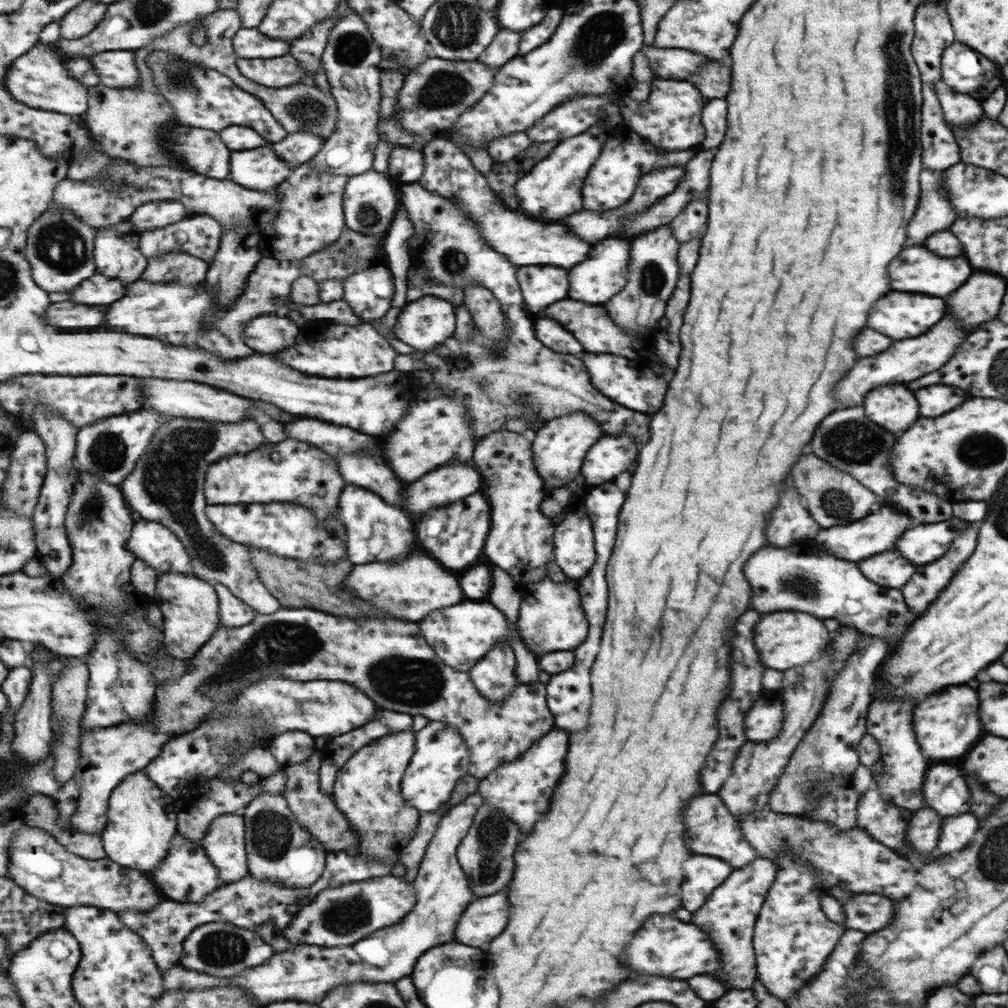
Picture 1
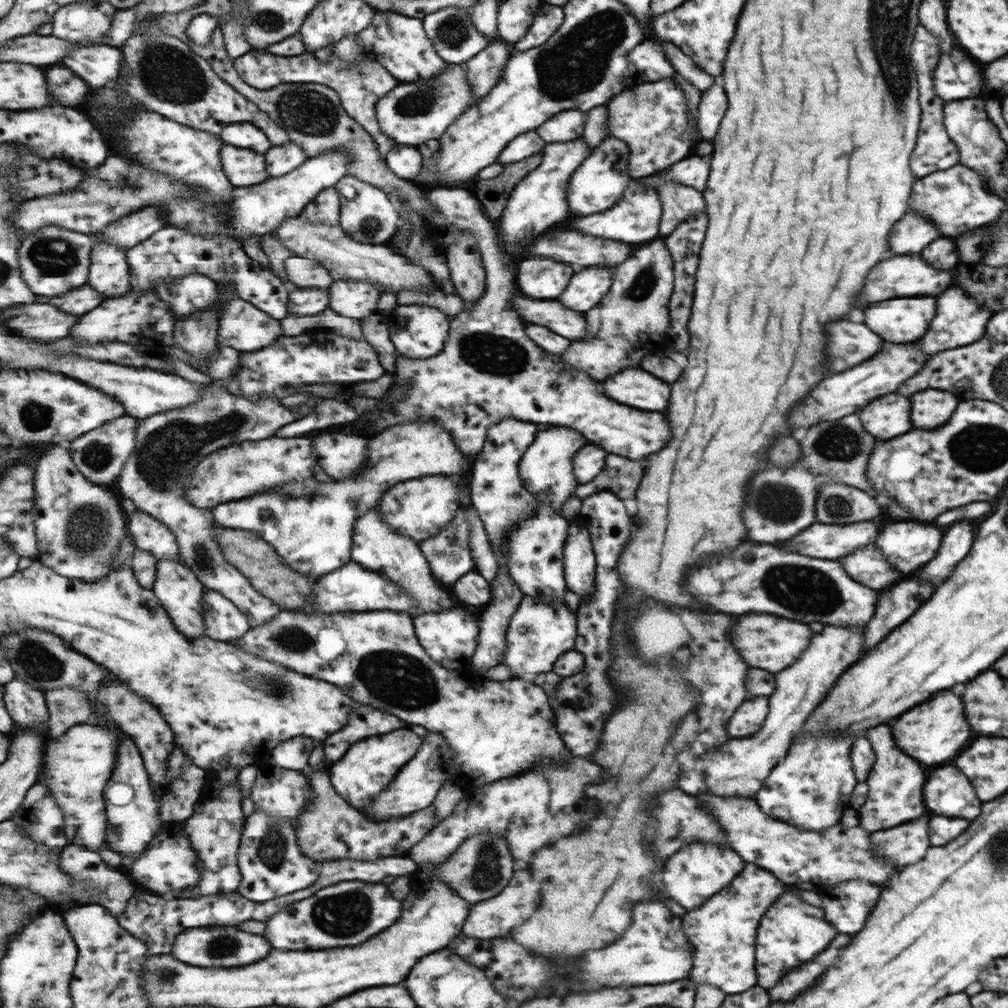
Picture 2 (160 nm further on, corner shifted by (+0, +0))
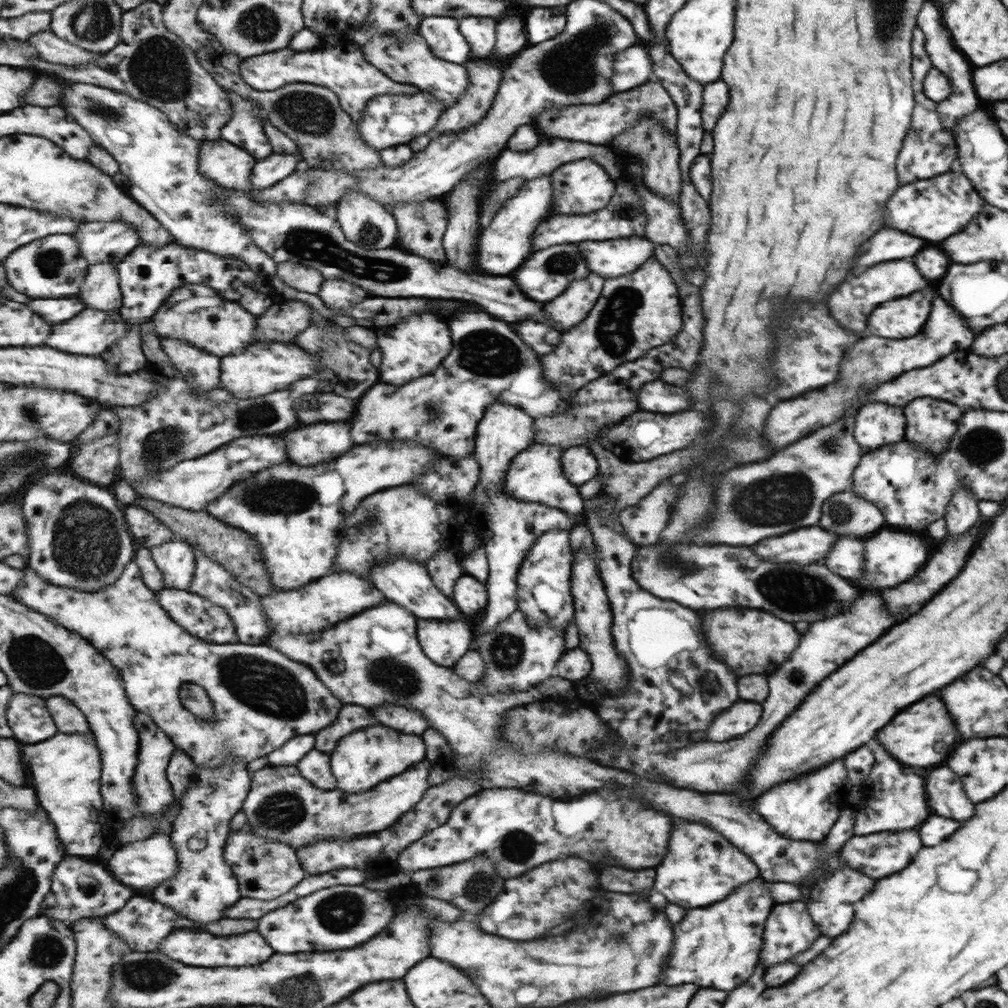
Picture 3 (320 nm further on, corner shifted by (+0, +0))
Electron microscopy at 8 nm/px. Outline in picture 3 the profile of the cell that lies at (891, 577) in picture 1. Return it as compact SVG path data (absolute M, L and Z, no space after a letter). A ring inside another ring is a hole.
M837 538L833 540L833 546L827 552L827 556L819 562L843 578L859 579L865 575L863 560L865 560L863 544L859 542L859 538L857 540Z

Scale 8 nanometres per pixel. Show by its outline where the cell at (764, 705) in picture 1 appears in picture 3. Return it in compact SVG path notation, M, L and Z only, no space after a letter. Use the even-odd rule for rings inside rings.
M735 702L733 706L729 706L727 710L723 710L721 714L715 716L715 722L711 722L707 726L705 738L707 740L729 740L733 736L739 736L747 730L751 730L757 720L761 716L761 706L753 704L753 702Z

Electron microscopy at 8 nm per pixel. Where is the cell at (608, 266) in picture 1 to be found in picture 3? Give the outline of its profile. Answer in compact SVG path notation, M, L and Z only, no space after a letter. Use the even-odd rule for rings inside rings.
M593 274L589 280L575 280L569 284L569 292L565 292L565 296L557 296L557 300L543 304L543 316L557 330L569 330L571 326L579 324L601 296L604 279Z

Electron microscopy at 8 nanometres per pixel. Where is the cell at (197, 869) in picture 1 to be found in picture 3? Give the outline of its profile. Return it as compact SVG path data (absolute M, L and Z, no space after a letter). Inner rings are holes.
M169 831L165 833L157 833L145 840L145 842L135 842L135 844L127 844L125 848L121 845L115 847L115 854L110 856L111 860L107 862L107 868L113 872L115 878L119 878L123 884L127 886L135 886L135 888L157 888L164 884L165 880L169 880L171 876L175 876L179 870L179 862L177 851L173 846L172 838Z

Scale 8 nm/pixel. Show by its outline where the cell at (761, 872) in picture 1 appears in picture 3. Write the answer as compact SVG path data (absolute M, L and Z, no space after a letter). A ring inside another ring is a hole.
M760 876L737 887L731 895L707 908L687 910L683 920L673 924L673 952L661 968L663 986L701 984L701 988L733 990L737 984L749 978L755 962L759 960L763 943L765 920L774 907L773 899L766 889L766 881Z

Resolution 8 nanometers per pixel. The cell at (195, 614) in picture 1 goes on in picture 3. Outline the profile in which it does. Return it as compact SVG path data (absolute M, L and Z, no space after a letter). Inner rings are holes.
M175 538L153 547L153 559L165 577L167 589L189 590L196 576L197 556L188 541Z

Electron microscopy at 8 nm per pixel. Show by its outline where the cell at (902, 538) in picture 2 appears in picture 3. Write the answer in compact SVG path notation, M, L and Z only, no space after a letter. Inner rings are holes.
M883 530L865 538L867 542L863 544L865 548L865 575L861 580L849 580L864 593L871 588L881 590L881 588L891 588L901 582L905 583L907 578L912 578L915 572L925 564L925 560L931 554L931 544L927 546L923 540L919 540L913 534L903 534L901 532L887 532ZM869 538L869 540L867 540Z

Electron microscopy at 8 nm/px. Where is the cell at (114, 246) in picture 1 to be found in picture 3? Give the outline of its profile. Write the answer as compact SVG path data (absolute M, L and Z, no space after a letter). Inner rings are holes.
M93 264L85 278L81 300L89 308L117 312L124 306L119 272L115 264Z

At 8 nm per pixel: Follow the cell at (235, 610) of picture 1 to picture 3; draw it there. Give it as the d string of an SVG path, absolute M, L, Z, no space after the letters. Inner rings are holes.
M165 588L156 591L156 599L169 613L169 616L172 616L173 620L177 621L177 624L180 624L185 630L188 630L197 638L217 644L239 643L239 635L235 623L232 622L228 610L225 610L222 606L217 606L214 602L188 590Z

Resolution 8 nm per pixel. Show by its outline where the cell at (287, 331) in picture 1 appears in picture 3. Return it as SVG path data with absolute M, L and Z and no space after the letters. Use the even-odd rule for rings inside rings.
M189 283L173 291L173 294L159 307L152 321L156 324L157 336L161 340L166 337L186 340L211 354L226 357L237 353L235 350L239 348L247 348L251 340L255 344L255 328L257 328L255 320L257 318L251 312L247 312L241 304L219 296L213 288L205 284Z

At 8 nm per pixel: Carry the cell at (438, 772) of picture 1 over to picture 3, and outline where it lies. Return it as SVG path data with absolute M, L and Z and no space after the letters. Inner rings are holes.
M421 760L421 764L417 764L417 768L411 768L409 772L403 772L401 776L394 776L374 789L368 790L365 794L363 792L361 794L349 794L349 792L339 788L329 791L317 788L301 774L297 765L277 766L269 764L252 773L252 790L249 791L248 799L242 808L242 811L247 815L246 828L267 840L278 840L289 844L294 849L315 844L320 840L339 840L339 838L349 840L349 838L355 838L361 834L387 830L406 812L415 809L416 804L423 798L424 792L431 786L427 783L427 775L431 766L441 766L441 764L439 764L439 760L437 760L437 764Z

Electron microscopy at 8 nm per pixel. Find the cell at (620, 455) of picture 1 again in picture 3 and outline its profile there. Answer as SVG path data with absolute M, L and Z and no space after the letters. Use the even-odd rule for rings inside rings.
M585 446L570 447L561 454L561 472L569 482L579 487L598 474L597 460Z

